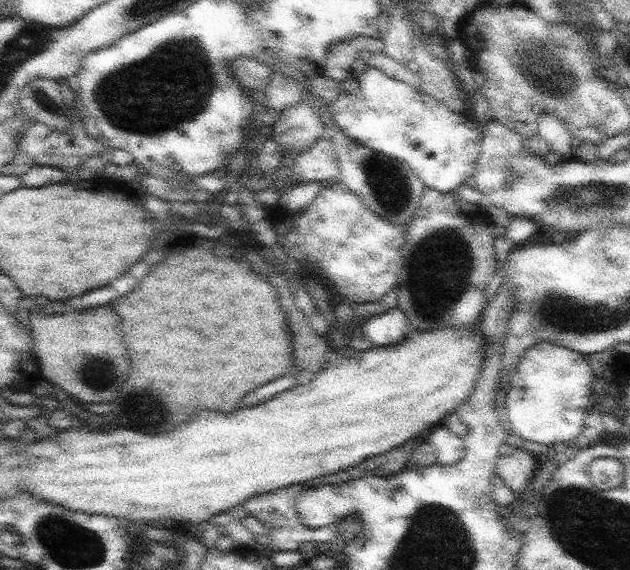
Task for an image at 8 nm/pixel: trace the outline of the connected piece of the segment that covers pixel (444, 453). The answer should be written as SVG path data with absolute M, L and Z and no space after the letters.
M445 423L442 427L433 428L427 439L437 449L437 465L453 466L464 457L464 438L455 435Z

